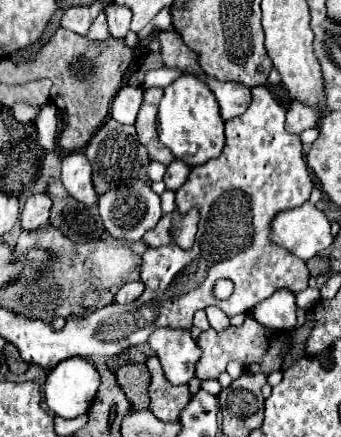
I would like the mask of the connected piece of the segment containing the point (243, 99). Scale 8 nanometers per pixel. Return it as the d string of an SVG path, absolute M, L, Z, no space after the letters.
M203 76L201 78L209 90L215 94L219 108L221 108L221 116L223 120L235 118L239 114L243 114L251 102L251 92L245 84L241 82L219 82L213 76Z

